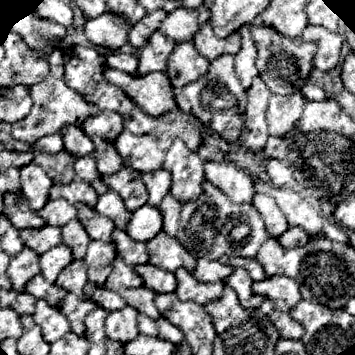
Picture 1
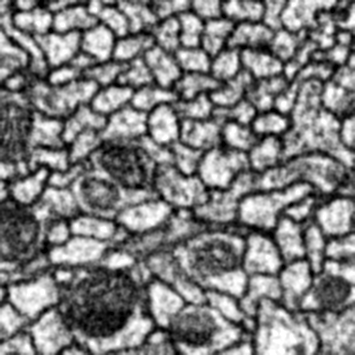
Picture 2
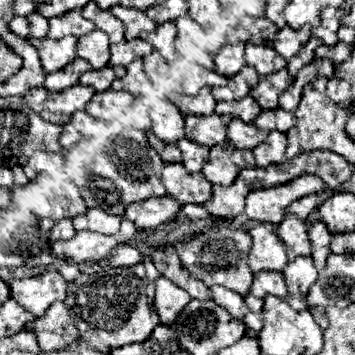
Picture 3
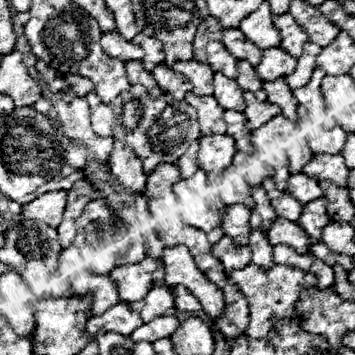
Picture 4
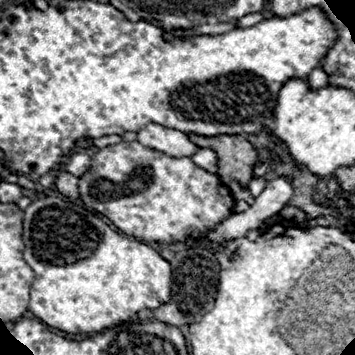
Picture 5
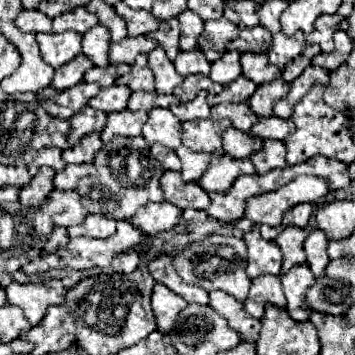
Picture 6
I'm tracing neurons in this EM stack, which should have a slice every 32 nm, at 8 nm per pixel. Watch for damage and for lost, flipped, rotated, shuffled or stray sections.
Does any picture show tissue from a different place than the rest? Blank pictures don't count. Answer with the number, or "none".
5

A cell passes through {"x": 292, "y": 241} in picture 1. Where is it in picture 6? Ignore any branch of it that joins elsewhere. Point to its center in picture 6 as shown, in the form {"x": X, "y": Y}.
{"x": 60, "y": 239}

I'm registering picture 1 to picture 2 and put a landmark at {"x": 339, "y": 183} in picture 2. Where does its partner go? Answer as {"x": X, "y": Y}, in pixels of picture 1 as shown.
{"x": 80, "y": 49}

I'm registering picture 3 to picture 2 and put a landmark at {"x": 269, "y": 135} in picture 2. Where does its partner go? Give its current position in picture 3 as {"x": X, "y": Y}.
{"x": 273, "y": 130}

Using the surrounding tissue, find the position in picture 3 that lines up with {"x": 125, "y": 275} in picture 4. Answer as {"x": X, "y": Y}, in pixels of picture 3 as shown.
{"x": 260, "y": 258}

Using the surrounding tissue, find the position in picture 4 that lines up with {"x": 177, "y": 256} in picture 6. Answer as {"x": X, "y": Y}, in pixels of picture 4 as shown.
{"x": 97, "y": 204}

